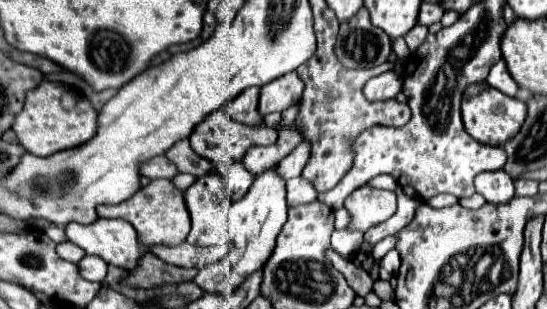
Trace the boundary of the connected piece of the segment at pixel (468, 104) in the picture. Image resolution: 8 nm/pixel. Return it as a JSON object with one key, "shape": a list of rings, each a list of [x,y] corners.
{"shape":[[[489,84],[469,86],[463,96],[461,112],[463,112],[463,124],[465,124],[467,134],[487,146],[503,146],[505,140],[511,140],[513,136],[517,136],[517,132],[521,130],[525,116],[527,116],[527,108],[525,108],[523,100],[505,96],[503,92],[489,88]]]}

